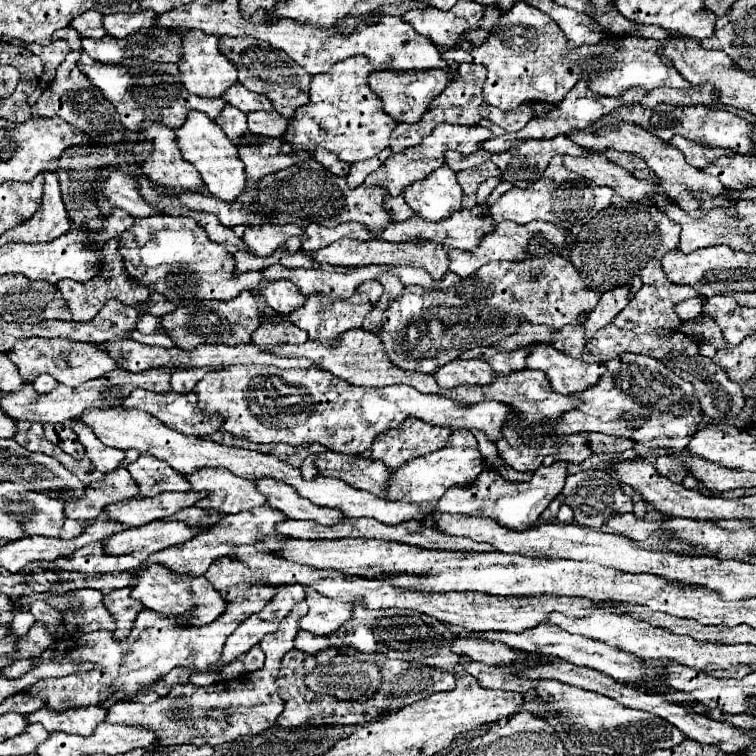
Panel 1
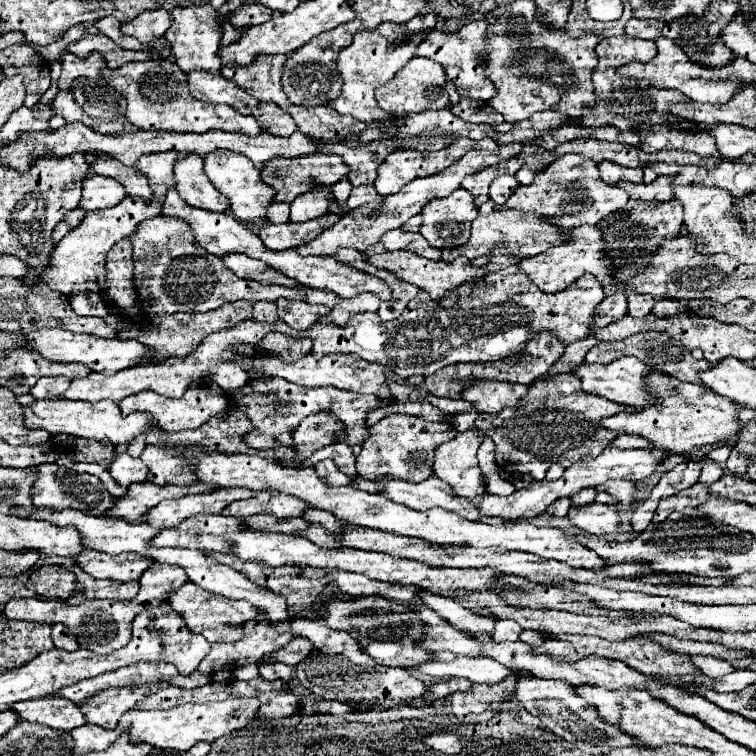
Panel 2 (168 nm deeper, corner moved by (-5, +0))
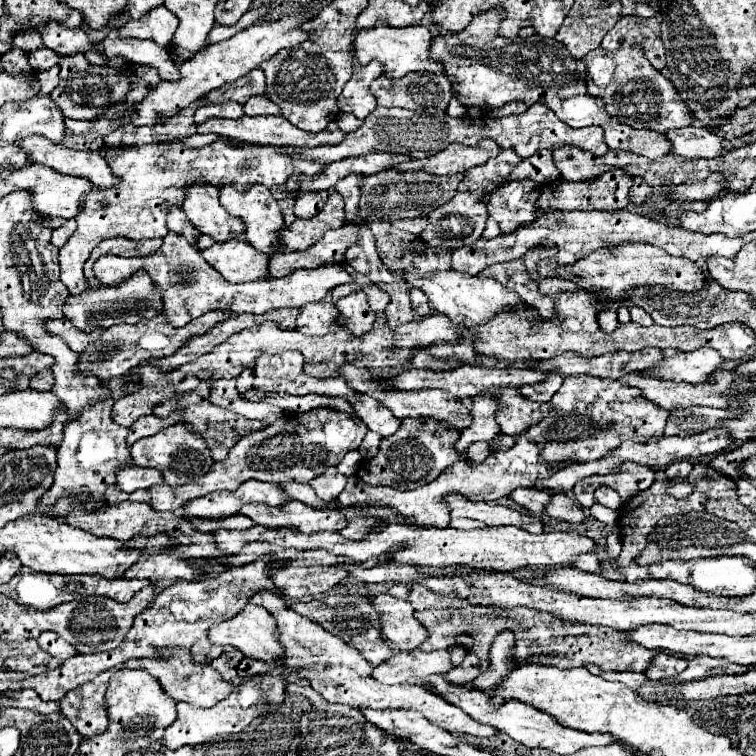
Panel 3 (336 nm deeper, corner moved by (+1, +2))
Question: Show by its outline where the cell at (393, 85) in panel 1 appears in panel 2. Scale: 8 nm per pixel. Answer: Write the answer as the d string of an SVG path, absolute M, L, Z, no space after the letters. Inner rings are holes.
M413 57L387 85L375 91L375 99L383 111L395 113L395 117L405 117L407 113L419 113L423 109L445 109L445 105L449 103L445 79L445 69L439 63L431 59Z

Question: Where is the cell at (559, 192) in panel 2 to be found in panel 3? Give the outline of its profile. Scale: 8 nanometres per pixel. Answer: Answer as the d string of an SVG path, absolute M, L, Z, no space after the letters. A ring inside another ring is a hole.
M514 180L489 193L489 215L499 223L501 233L511 233L515 227L537 219L535 201L541 184L531 180Z

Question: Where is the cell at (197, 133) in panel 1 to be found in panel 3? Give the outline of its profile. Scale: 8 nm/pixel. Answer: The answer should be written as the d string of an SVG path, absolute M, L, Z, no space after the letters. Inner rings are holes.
M227 185L227 187L221 187L219 189L219 199L221 199L221 205L233 215L233 217L239 217L245 225L247 225L247 231L245 231L245 237L247 241L263 251L265 255L273 255L273 251L287 251L285 247L281 247L277 241L279 241L279 231L285 227L283 223L283 211L279 209L277 201L273 199L271 191L267 187L261 187L261 185L255 185L255 187L249 187L249 191L237 191L233 185Z

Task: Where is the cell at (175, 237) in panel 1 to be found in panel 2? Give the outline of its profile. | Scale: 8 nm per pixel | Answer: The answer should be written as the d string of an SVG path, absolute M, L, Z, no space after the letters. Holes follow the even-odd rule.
M153 217L143 221L135 233L131 233L133 243L133 275L135 289L141 295L143 311L149 317L165 315L165 313L205 313L217 309L229 301L277 301L279 297L287 299L303 299L301 291L281 287L281 285L265 285L259 281L245 281L237 277L231 269L223 265L221 257L207 253L197 245L195 235L191 233L191 225L177 217Z

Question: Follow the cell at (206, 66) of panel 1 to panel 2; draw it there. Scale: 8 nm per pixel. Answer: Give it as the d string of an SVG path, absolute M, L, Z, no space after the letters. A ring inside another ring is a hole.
M193 7L193 9L175 9L171 11L173 23L171 29L165 33L165 39L169 41L173 49L173 57L177 65L189 73L191 69L203 69L207 73L219 73L219 41L221 41L221 25L215 23L217 11L211 7Z

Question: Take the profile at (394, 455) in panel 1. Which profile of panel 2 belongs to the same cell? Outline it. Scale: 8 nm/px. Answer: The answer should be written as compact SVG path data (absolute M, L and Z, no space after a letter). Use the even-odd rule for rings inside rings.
M389 415L371 427L371 437L357 457L357 473L367 479L389 475L395 479L423 481L431 477L435 449L441 443L451 441L455 435L457 429L451 423L429 423L415 415Z

